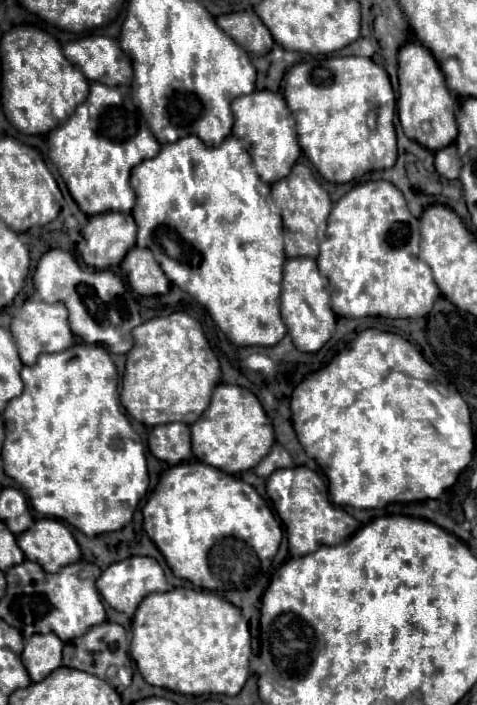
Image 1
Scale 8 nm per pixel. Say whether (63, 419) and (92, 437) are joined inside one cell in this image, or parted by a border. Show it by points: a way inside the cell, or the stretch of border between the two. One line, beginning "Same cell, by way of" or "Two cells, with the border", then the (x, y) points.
Same cell, by way of (82, 440)

